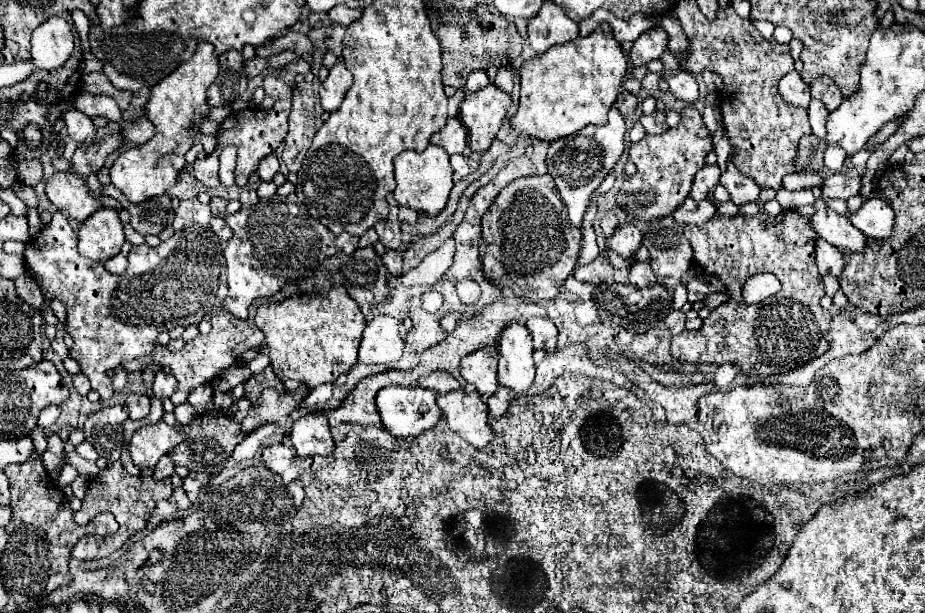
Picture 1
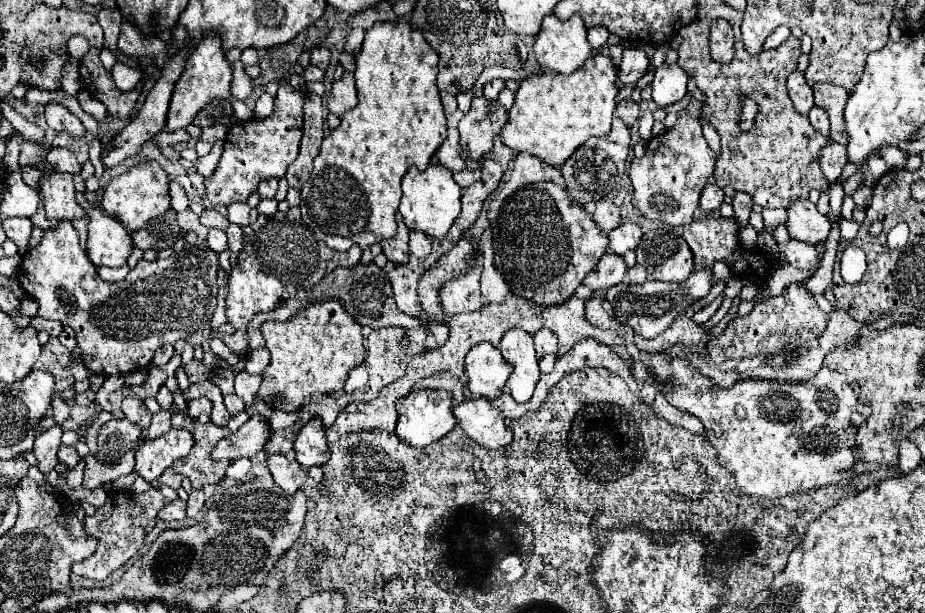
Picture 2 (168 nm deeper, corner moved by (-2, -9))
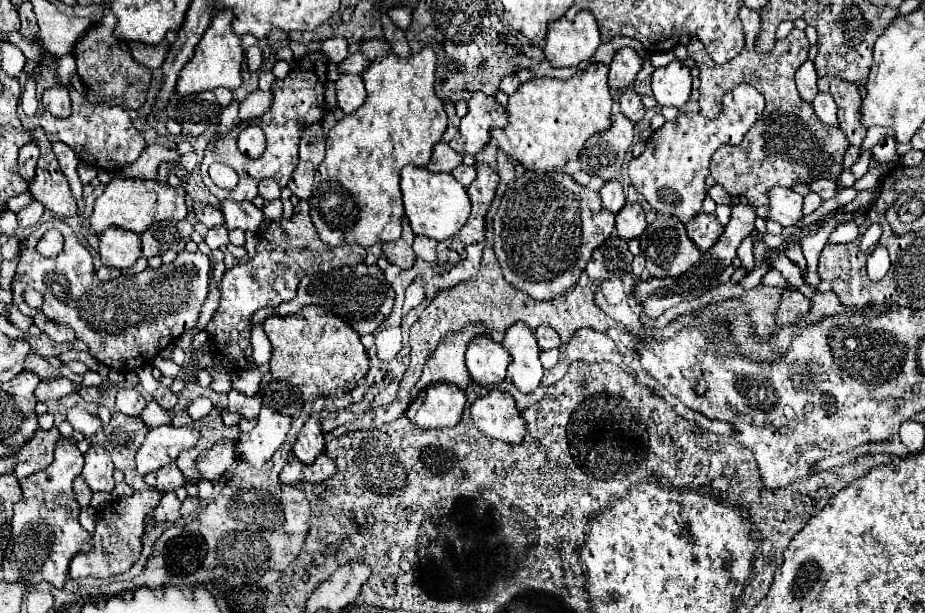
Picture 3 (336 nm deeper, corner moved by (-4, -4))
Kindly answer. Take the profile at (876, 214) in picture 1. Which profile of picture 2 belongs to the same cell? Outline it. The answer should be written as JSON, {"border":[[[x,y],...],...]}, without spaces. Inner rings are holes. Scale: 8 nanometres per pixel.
{"border":[[[842,219],[840,221],[840,237],[844,239],[844,241],[852,241],[854,237],[856,237],[856,233],[858,233],[858,223],[854,223],[852,219]]]}

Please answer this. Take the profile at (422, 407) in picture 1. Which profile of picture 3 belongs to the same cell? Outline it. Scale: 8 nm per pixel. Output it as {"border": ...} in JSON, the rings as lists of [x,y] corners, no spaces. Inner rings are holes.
{"border":[[[432,384],[418,394],[404,416],[418,428],[452,428],[460,422],[466,396],[452,384]]]}

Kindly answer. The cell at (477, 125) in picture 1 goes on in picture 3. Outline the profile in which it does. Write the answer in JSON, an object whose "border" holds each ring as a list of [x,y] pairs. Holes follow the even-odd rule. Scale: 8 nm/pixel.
{"border":[[[476,92],[468,100],[468,114],[460,120],[460,136],[452,140],[456,152],[476,156],[488,142],[492,128],[502,128],[508,124],[506,110],[496,102],[494,96]]]}

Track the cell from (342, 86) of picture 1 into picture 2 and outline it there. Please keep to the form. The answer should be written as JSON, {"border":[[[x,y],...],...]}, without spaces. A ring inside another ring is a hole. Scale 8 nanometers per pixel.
{"border":[[[344,73],[342,79],[332,83],[332,91],[330,91],[330,97],[328,97],[328,109],[334,115],[342,115],[342,113],[354,109],[356,105],[358,105],[358,97],[356,97],[354,75]]]}

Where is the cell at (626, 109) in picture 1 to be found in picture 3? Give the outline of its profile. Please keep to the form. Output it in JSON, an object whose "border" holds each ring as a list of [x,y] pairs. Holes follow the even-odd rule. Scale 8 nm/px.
{"border":[[[626,90],[622,96],[620,96],[620,112],[630,118],[632,122],[638,122],[642,120],[642,116],[646,114],[646,108],[642,106],[640,102],[640,96],[634,92],[634,90]]]}

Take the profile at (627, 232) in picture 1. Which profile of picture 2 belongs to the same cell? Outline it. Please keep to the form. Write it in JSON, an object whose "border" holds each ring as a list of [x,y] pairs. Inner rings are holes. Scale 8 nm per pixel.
{"border":[[[622,221],[614,231],[610,231],[610,249],[616,255],[624,255],[628,249],[636,249],[640,241],[640,227],[632,221]]]}

